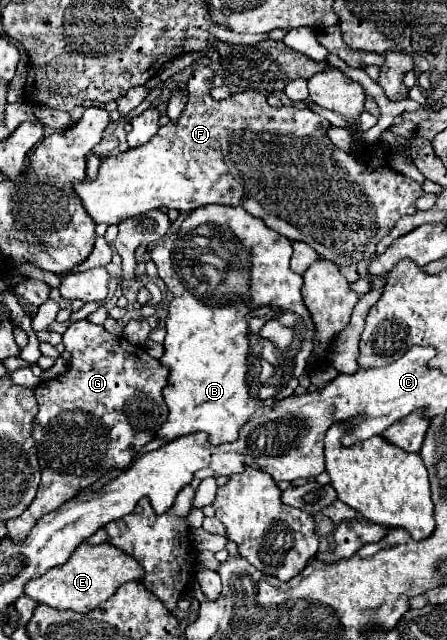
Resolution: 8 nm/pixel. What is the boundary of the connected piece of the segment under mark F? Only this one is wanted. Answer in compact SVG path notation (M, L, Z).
M197 67L187 83L187 105L177 121L177 125L173 123L167 123L163 125L157 135L145 143L143 147L137 147L137 149L129 149L125 153L119 153L119 155L113 155L113 157L107 157L101 161L101 167L99 167L99 173L95 179L85 179L85 181L75 181L73 183L73 191L75 195L81 199L85 211L89 213L89 217L95 221L95 225L99 223L105 223L105 225L119 225L121 221L125 219L133 219L137 215L143 215L147 211L153 211L153 209L159 209L159 207L167 207L167 209L175 209L175 211L193 211L197 207L203 207L203 205L209 205L209 203L215 203L215 205L241 205L245 207L251 215L259 217L265 221L267 227L279 231L281 235L285 235L287 239L291 241L305 241L307 245L311 245L323 259L329 259L333 263L337 263L339 267L341 265L355 265L363 259L369 259L373 253L375 253L375 245L393 229L393 225L397 223L397 219L401 219L403 215L413 215L417 211L415 207L415 201L423 195L423 189L421 189L421 183L415 183L413 179L393 171L389 165L387 165L387 149L381 145L381 143L375 143L371 147L367 147L367 157L359 159L359 157L353 157L349 153L343 153L339 151L331 139L327 137L325 133L325 127L329 125L327 119L319 117L317 113L313 113L311 109L295 109L295 107L271 107L267 103L267 97L259 91L243 91L243 93L235 93L223 101L213 101L211 95L209 95L209 77L213 75L211 67Z

